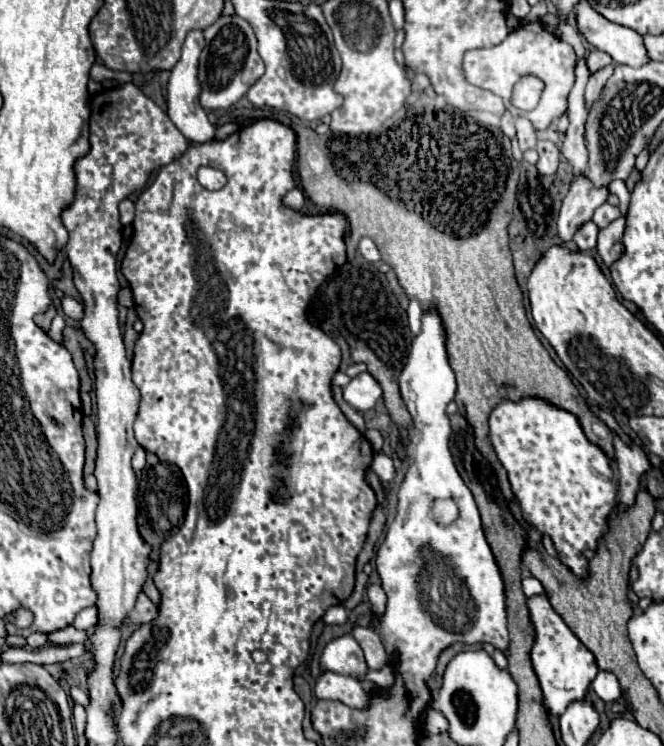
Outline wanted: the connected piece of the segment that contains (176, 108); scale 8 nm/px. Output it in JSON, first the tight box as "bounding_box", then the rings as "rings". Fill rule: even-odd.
{"bounding_box":[168,29,214,143],"rings":[[[200,29],[196,31],[190,31],[184,45],[182,45],[182,57],[180,61],[174,65],[172,73],[170,73],[170,81],[168,81],[168,115],[170,115],[170,121],[178,127],[178,131],[182,131],[182,135],[188,139],[188,141],[194,141],[194,143],[206,143],[206,141],[212,141],[214,139],[214,125],[208,121],[206,117],[206,111],[200,107],[198,103],[198,91],[200,91],[200,83],[198,83],[198,57],[200,57],[200,51],[204,47],[204,35]]]}

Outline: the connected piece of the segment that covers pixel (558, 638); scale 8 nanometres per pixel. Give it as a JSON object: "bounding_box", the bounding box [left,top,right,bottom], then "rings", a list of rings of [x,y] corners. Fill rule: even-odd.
{"bounding_box":[528,593,598,717],"rings":[[[546,593],[530,597],[528,607],[536,627],[536,641],[532,647],[532,665],[542,687],[544,707],[548,709],[550,715],[560,717],[570,703],[586,699],[592,677],[596,677],[598,673],[598,665],[594,655],[582,645],[582,641],[570,631],[570,627],[566,627],[562,617],[550,607]]]}

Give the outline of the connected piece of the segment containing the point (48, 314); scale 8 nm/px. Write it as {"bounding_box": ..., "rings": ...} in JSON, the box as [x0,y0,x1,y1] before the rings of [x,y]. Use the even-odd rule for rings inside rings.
{"bounding_box":[34,306,56,332],"rings":[[[51,306],[45,313],[37,314],[34,318],[34,321],[45,332],[48,332],[52,319],[55,317],[56,313],[56,308]]]}

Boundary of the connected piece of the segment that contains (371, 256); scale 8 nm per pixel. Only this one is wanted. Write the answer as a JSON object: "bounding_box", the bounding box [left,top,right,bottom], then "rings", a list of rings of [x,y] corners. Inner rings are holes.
{"bounding_box":[358,237,380,263],"rings":[[[366,237],[366,239],[362,239],[362,241],[358,243],[358,251],[360,251],[360,255],[362,255],[366,261],[370,261],[370,263],[380,261],[380,253],[378,253],[376,245],[374,245],[368,237]]]}

